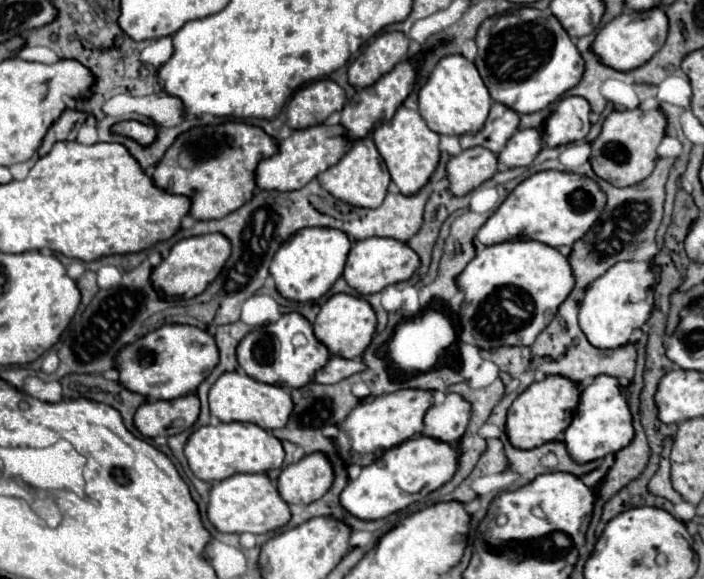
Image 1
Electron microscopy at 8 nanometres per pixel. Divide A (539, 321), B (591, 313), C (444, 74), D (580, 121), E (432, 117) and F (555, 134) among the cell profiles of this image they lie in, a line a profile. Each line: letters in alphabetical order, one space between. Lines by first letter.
A
B
C E
D F

